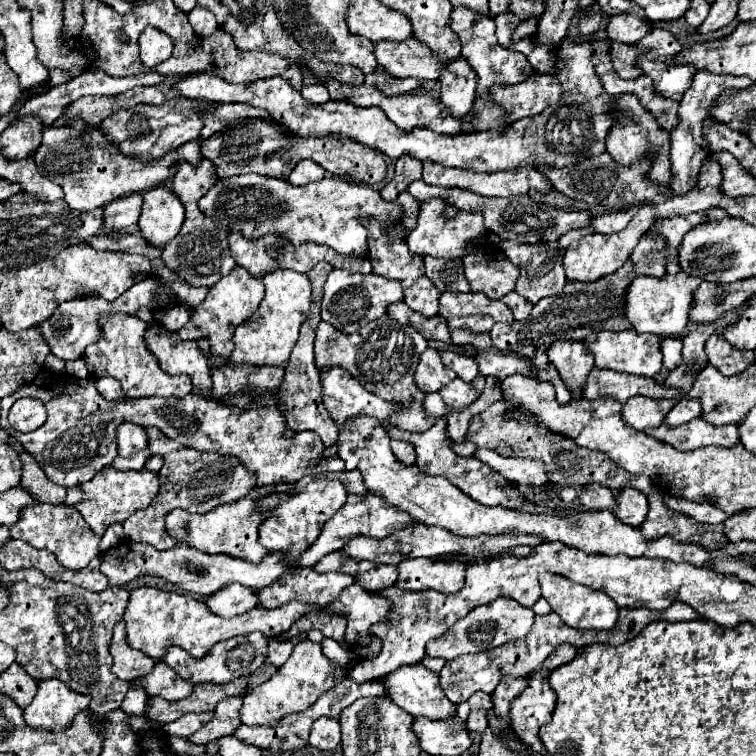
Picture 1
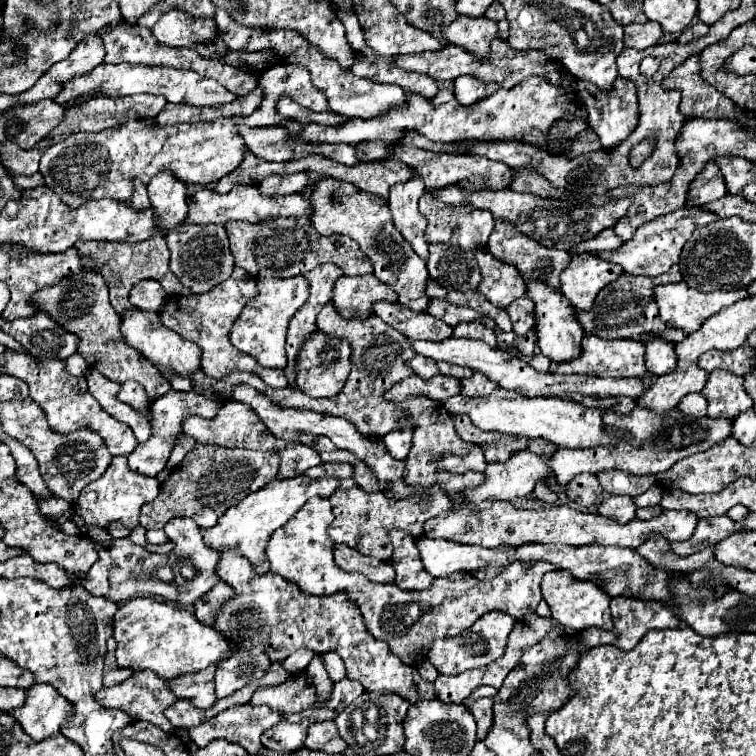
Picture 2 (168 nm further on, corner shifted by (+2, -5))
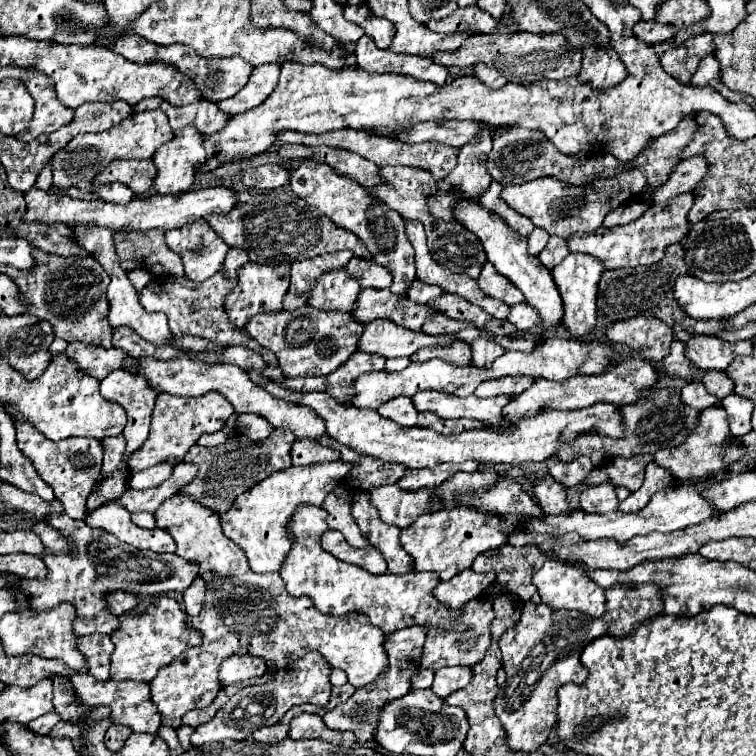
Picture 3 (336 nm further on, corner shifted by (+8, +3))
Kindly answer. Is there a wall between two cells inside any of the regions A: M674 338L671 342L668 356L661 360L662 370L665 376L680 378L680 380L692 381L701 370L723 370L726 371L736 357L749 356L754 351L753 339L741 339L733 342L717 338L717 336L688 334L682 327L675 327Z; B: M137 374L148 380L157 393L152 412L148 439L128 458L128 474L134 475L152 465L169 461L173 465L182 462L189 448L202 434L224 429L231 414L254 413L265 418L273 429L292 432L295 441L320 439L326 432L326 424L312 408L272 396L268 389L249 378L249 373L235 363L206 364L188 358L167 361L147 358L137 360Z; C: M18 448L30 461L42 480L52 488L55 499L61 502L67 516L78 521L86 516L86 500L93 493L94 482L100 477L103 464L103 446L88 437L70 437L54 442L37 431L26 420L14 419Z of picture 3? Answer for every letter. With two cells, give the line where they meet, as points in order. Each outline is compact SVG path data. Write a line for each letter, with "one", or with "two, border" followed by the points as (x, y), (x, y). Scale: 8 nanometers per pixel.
A: two, border (673, 338), (680, 339), (685, 344), (684, 354), (700, 370)
B: two, border (157, 393), (167, 391), (176, 395), (195, 396), (215, 390), (225, 397), (235, 412)
C: one

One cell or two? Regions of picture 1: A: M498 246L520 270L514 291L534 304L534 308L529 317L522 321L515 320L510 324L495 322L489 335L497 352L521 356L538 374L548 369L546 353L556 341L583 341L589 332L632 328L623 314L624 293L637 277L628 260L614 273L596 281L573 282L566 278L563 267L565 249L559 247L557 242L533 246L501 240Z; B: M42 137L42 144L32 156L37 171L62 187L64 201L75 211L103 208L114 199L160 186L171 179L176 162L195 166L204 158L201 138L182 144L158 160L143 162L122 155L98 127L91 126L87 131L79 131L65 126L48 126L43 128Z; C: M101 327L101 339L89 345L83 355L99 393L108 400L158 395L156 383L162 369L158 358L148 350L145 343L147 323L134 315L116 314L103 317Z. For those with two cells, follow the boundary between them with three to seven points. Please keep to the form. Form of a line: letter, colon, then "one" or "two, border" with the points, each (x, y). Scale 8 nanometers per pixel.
A: two, border (567, 280), (559, 292), (544, 296), (534, 305)
B: one
C: two, border (94, 378), (112, 376), (120, 384), (122, 393), (125, 396)

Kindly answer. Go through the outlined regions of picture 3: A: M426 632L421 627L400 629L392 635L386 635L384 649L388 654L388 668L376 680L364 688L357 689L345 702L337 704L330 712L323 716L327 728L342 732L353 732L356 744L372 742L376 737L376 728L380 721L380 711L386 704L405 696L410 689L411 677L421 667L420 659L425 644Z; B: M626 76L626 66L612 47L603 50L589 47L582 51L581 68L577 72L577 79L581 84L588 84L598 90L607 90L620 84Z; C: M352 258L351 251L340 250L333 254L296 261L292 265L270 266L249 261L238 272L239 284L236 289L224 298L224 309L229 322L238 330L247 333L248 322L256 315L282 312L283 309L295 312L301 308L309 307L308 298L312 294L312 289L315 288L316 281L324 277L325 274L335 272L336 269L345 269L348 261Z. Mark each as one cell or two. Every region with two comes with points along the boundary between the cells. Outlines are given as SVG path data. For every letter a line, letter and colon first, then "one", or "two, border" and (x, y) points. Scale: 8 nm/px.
A: one
B: one
C: two, border (291, 265), (289, 286), (282, 300), (283, 308)

